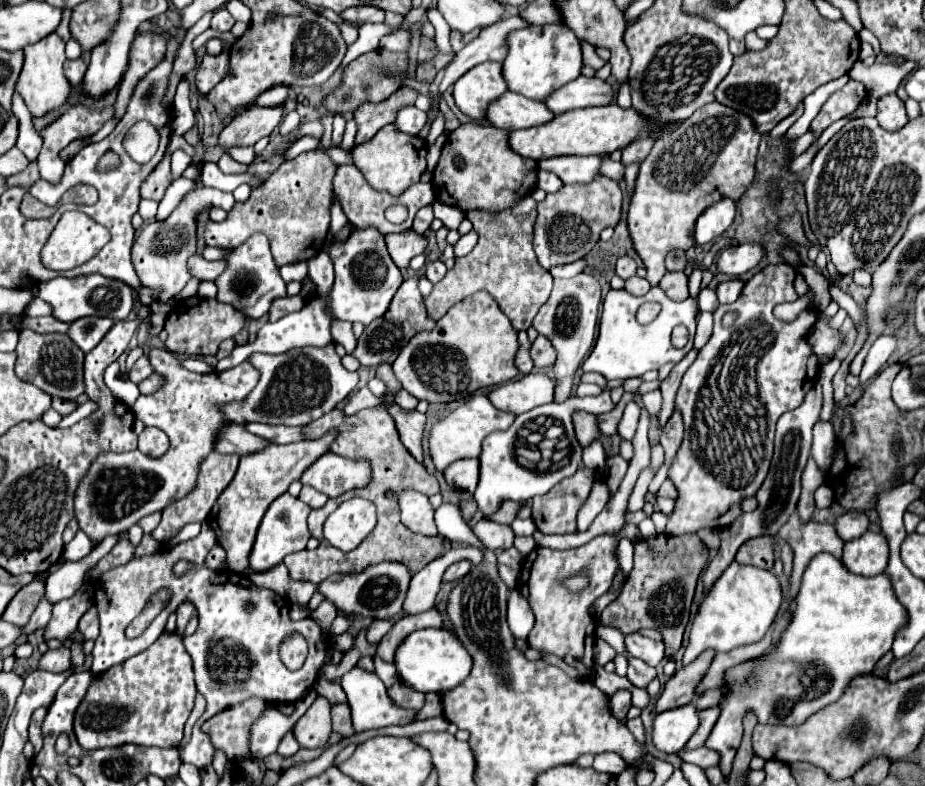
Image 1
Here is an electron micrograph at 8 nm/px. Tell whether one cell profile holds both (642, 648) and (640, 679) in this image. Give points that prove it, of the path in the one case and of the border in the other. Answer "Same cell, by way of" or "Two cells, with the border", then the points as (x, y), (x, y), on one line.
Two cells, with the border (628, 655), (631, 655), (633, 656), (633, 658), (639, 660), (643, 660), (643, 662), (646, 662), (649, 666), (658, 668)

